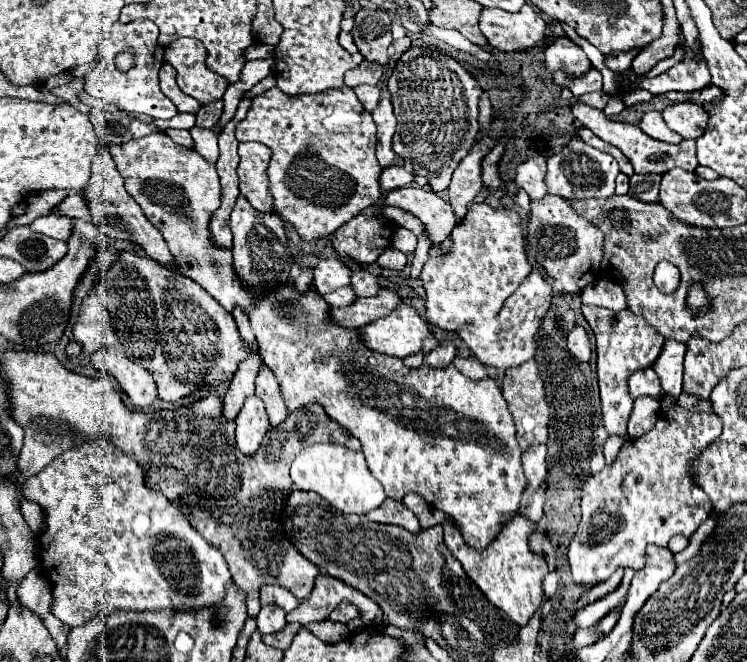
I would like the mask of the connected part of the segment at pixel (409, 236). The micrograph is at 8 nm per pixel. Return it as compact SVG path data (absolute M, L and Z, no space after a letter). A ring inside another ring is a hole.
M399 227L399 231L393 233L393 247L397 247L399 251L409 253L409 251L415 249L415 245L417 245L417 239L415 239L415 235L409 229Z

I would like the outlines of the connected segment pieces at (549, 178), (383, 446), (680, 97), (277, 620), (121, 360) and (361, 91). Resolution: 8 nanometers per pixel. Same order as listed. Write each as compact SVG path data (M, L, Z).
M573 135L571 141L553 157L547 159L545 185L549 193L565 199L589 199L589 197L611 197L615 193L615 177L619 175L619 163L603 151L587 145L579 135Z
M151 133L147 139L111 145L111 155L117 171L125 179L127 193L143 209L145 217L163 233L179 271L197 281L229 313L235 307L241 307L247 313L257 335L257 351L265 365L275 373L287 411L317 401L331 419L361 441L367 467L381 481L387 497L401 501L409 491L419 493L431 507L443 511L455 521L469 547L485 549L493 543L503 519L513 517L519 511L519 495L527 485L521 467L521 449L515 439L515 423L497 383L493 379L467 379L453 365L445 369L425 365L409 369L397 357L371 351L363 339L359 339L359 329L341 327L331 319L331 305L315 287L297 291L289 281L281 287L259 293L241 281L233 269L231 247L217 247L209 229L211 215L221 205L221 183L215 165L207 163L193 149L173 143L163 133Z
M709 85L709 87L703 87L699 91L691 91L691 93L665 93L664 96L667 99L671 99L673 103L675 101L695 101L695 103L715 103L723 97L723 89L719 89L717 85Z
M265 605L261 607L259 615L257 615L257 629L267 635L267 633L277 633L287 625L285 621L285 611L281 607L275 605Z
M103 349L97 351L91 361L99 371L109 373L117 379L119 387L127 393L129 401L135 407L149 407L159 399L151 371L143 369L139 363L127 359L125 355Z
M359 85L359 87L355 87L355 93L367 111L373 111L381 99L379 87L375 87L375 85Z

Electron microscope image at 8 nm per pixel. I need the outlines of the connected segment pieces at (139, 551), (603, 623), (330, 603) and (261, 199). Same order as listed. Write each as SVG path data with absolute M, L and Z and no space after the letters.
M105 439L99 441L91 441L85 443L81 447L75 447L67 453L63 453L61 457L57 457L51 465L47 465L43 471L39 471L37 475L33 475L31 479L27 479L23 483L23 495L29 501L39 503L45 513L47 513L47 531L41 535L41 545L39 545L39 557L41 557L41 571L43 575L51 581L51 589L53 589L53 615L57 619L61 619L65 625L69 627L77 627L87 623L91 617L95 615L109 615L113 611L119 609L149 609L149 611L159 611L159 609L177 609L177 611L201 611L205 607L217 607L225 601L225 593L227 593L227 583L231 581L227 563L223 559L223 555L209 545L187 521L187 517L183 517L183 513L159 491L147 489L145 487L145 477L143 477L143 469L139 467L137 461L133 461L131 457L127 457L119 447L115 447L113 443L107 443Z
M614 609L613 611L610 611L604 618L602 618L599 621L596 627L600 633L602 633L603 635L607 635L613 630L618 620L617 612L618 610Z
M321 573L315 581L315 587L313 587L313 593L309 599L301 601L301 605L287 613L287 621L289 623L299 623L299 625L307 625L307 623L313 623L313 621L323 621L329 617L329 613L343 601L351 601L355 603L359 609L361 609L361 615L365 619L375 619L375 625L381 625L383 623L383 615L377 607L377 603L373 603L369 597L365 597L363 593L355 591L353 587L345 585L341 579L335 579L327 573Z
M239 143L241 163L237 167L239 173L239 189L247 201L263 213L271 211L271 195L267 195L267 163L271 151L263 143Z

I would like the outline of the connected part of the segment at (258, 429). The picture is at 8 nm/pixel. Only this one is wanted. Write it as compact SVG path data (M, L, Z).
M251 395L245 399L235 423L237 423L237 429L235 429L237 449L247 455L255 453L261 445L263 435L269 431L265 407L257 395Z

